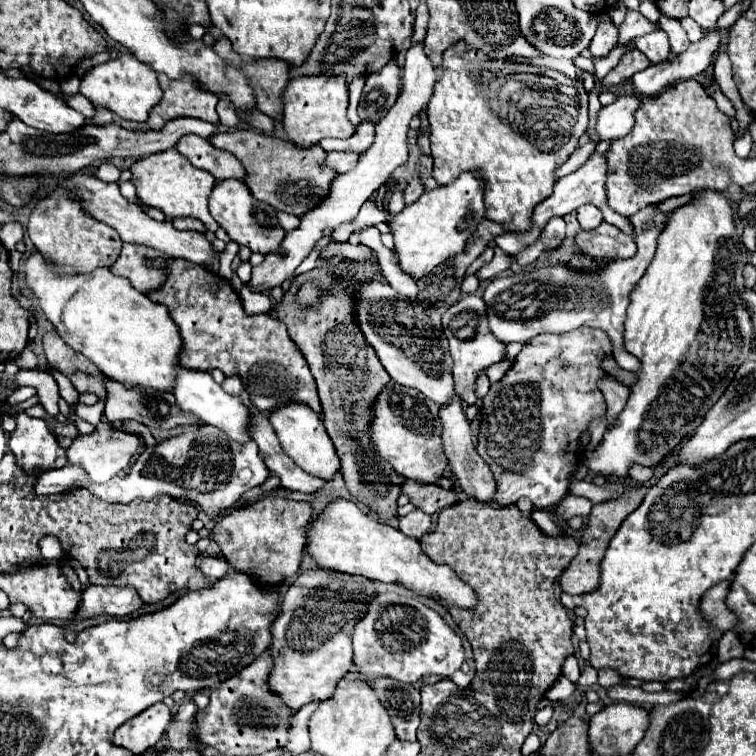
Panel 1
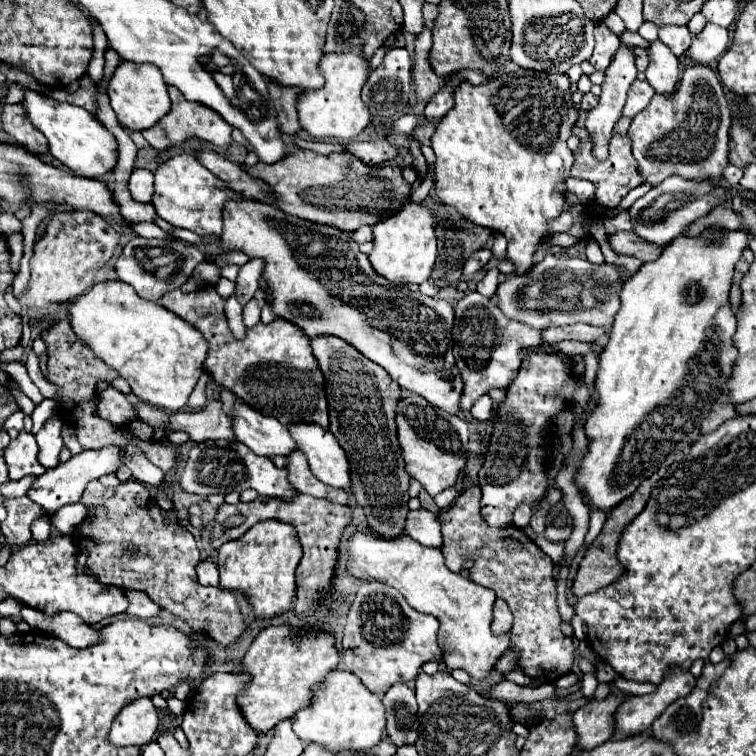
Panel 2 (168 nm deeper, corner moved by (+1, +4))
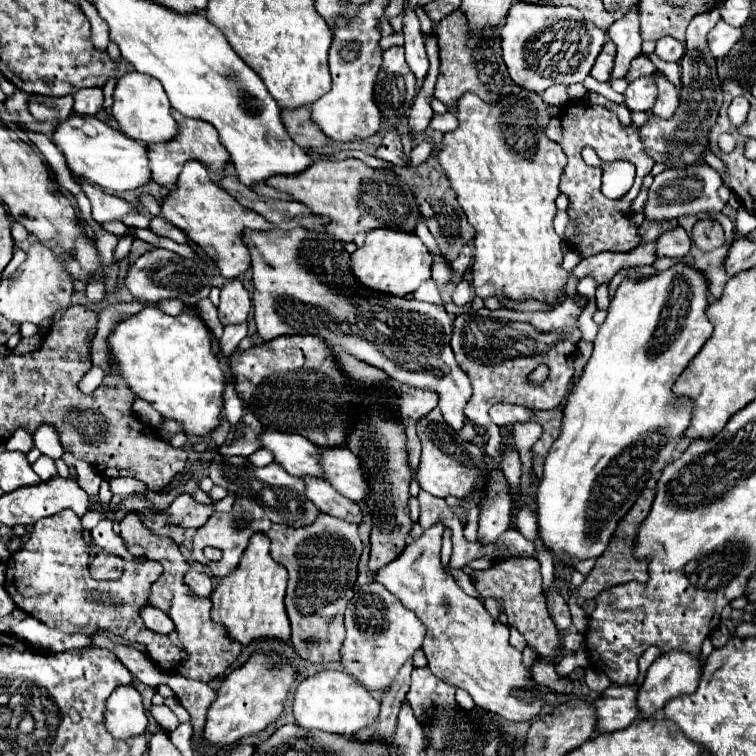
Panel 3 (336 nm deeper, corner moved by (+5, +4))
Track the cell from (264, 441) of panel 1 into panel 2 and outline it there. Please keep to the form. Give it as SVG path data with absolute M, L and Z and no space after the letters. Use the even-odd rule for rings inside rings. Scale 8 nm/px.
M292 452L288 454L288 482L292 484L292 488L300 494L310 494L314 498L324 498L330 502L338 502L338 504L348 504L348 494L340 488L332 488L326 486L324 482L320 482L308 468L308 462L304 458L302 452Z

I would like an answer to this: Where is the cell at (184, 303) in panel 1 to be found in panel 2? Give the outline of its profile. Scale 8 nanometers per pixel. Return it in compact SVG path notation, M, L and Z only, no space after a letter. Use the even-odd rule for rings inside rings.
M204 284L194 292L182 292L180 288L170 290L160 298L160 304L204 334L208 340L204 368L218 384L232 390L254 410L274 416L286 426L294 422L314 422L322 428L328 428L324 378L308 344L308 336L304 336L296 324L284 318L276 318L270 324L260 322L246 330L246 338L238 340L230 332L224 314L224 298L212 284Z

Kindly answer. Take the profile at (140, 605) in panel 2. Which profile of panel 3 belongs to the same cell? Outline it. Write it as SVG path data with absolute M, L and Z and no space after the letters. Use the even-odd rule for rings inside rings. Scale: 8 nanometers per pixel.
M154 606L142 608L140 616L142 616L146 628L150 628L150 630L154 630L158 634L170 634L170 632L174 632L174 622L162 610L158 610Z

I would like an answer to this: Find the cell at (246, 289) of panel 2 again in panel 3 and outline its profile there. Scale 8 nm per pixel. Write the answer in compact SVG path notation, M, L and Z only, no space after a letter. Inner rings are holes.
M238 278L230 280L220 294L220 304L218 304L218 318L222 326L228 324L244 324L252 308L252 298L248 290L242 286Z

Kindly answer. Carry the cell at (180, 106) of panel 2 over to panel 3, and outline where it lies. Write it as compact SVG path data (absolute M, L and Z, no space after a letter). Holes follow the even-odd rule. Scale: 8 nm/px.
M172 110L174 120L180 126L180 136L172 142L164 142L164 144L150 144L148 146L148 156L150 156L150 170L152 170L152 178L154 182L158 182L160 186L164 186L166 190L174 190L176 188L176 178L180 176L180 170L184 168L186 162L196 160L202 162L206 168L210 168L212 172L222 172L224 166L230 162L228 152L224 150L224 146L218 142L218 132L216 128L212 128L208 122L202 120L192 120L192 118L184 118L182 114L178 114L176 110Z

